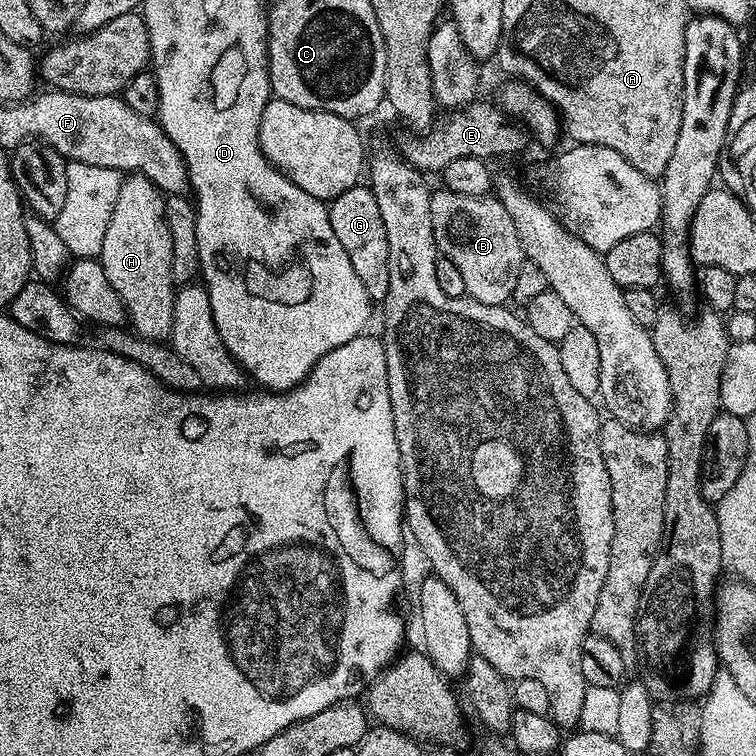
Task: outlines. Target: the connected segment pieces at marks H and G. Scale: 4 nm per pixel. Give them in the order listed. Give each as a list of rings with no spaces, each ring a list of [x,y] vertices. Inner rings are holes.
[[[128,174],[121,179],[120,189],[118,190],[118,202],[114,202],[114,214],[110,214],[110,222],[106,226],[106,238],[102,238],[102,250],[98,257],[106,278],[110,282],[110,286],[114,286],[114,290],[118,294],[118,298],[124,304],[124,314],[130,328],[137,335],[144,339],[155,341],[167,341],[171,334],[171,318],[174,316],[174,302],[177,291],[177,285],[172,283],[172,275],[170,274],[170,230],[166,230],[166,214],[164,213],[165,193],[154,186],[154,182],[150,182],[144,176],[139,174]]]
[[[357,186],[338,194],[328,204],[330,230],[338,237],[342,250],[350,258],[350,266],[358,273],[366,294],[373,302],[383,302],[390,290],[390,252],[386,247],[386,226],[382,226],[382,213],[378,211],[378,202],[374,199],[372,189]]]

